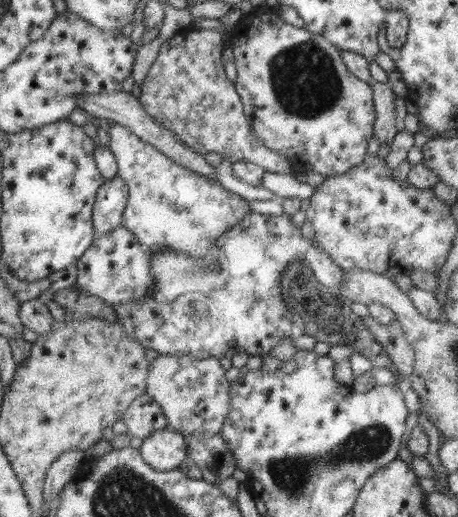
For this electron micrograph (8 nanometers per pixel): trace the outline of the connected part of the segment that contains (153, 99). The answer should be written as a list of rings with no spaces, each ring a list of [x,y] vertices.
[[[203,29],[187,32],[186,34],[177,33],[171,39],[165,41],[158,52],[156,60],[151,64],[149,71],[143,80],[140,88],[138,101],[145,109],[145,112],[170,130],[179,140],[182,140],[189,148],[195,152],[205,155],[209,152],[220,154],[232,163],[239,161],[254,162],[257,166],[262,166],[265,170],[277,174],[296,173],[293,164],[282,154],[277,154],[274,150],[267,148],[251,132],[249,118],[243,110],[235,84],[230,82],[223,70],[221,62],[221,52],[223,44],[231,34],[230,29],[225,29],[225,33],[219,33],[216,29]]]

